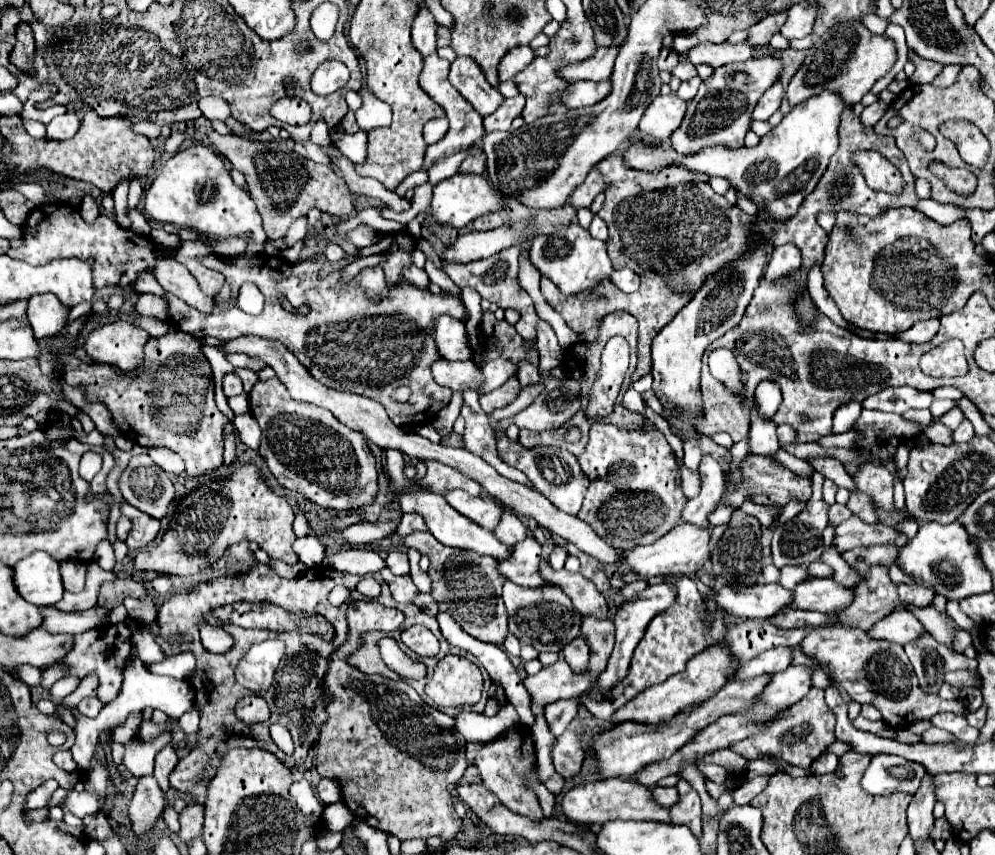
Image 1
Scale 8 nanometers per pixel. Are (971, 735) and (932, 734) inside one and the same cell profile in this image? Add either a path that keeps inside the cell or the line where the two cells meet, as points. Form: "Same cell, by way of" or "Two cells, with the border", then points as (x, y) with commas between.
Two cells, with the border (931, 725), (944, 729), (956, 740), (960, 740), (960, 742), (968, 745)

